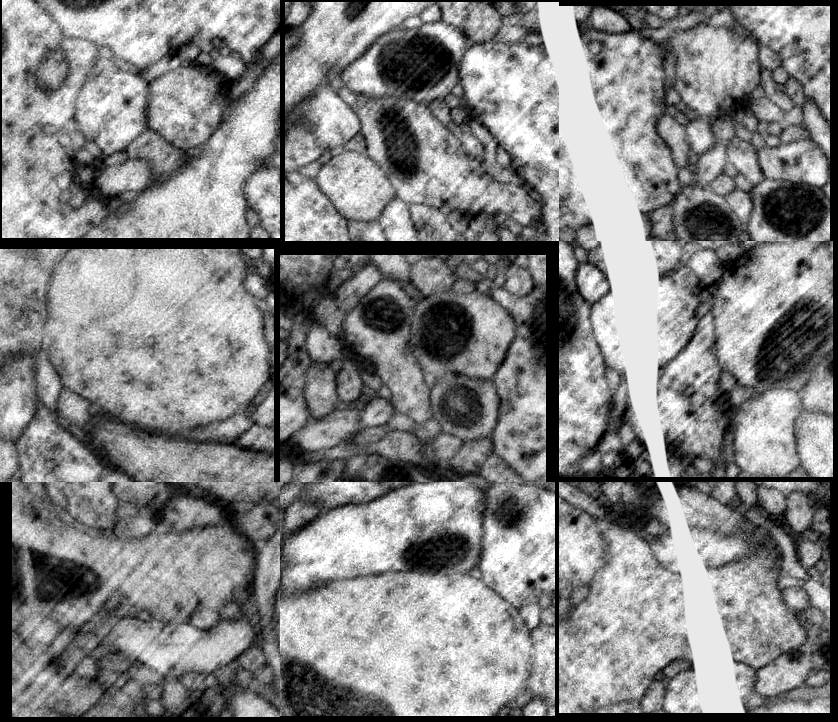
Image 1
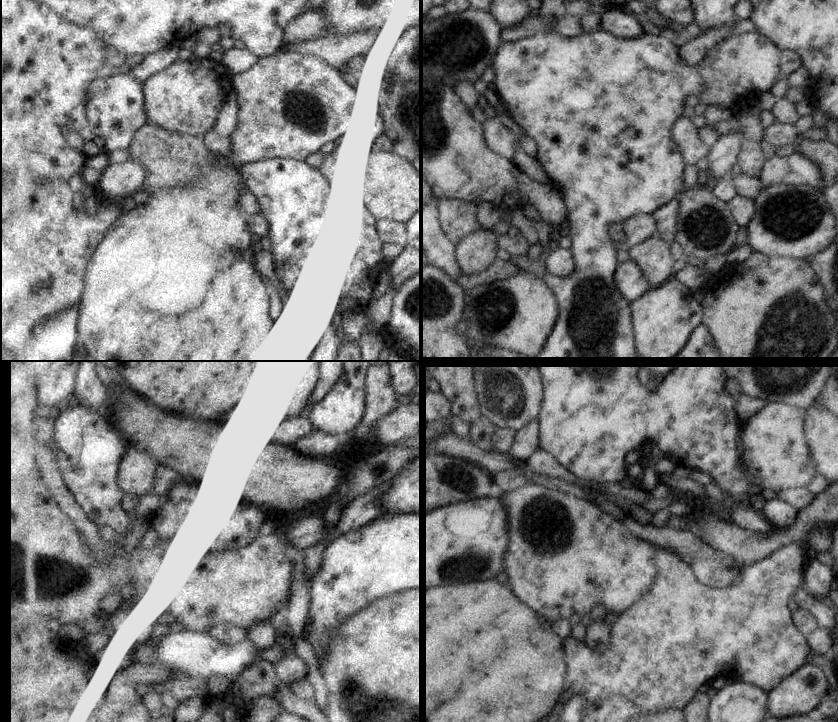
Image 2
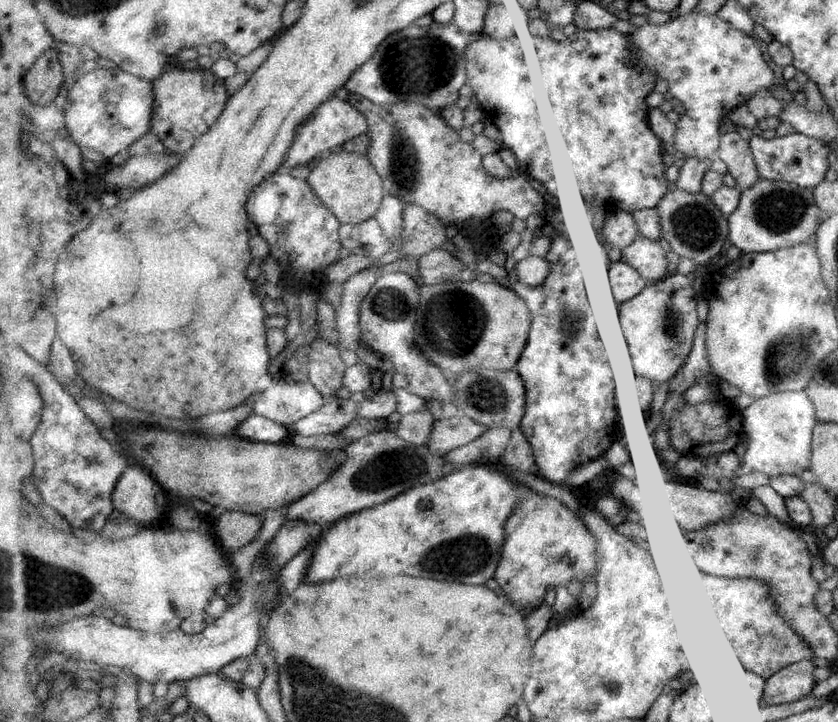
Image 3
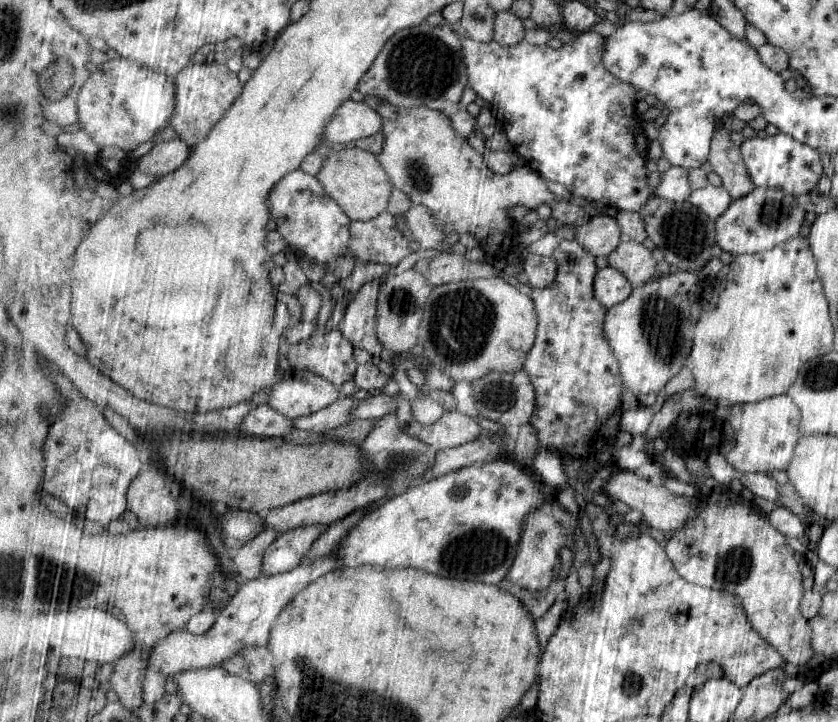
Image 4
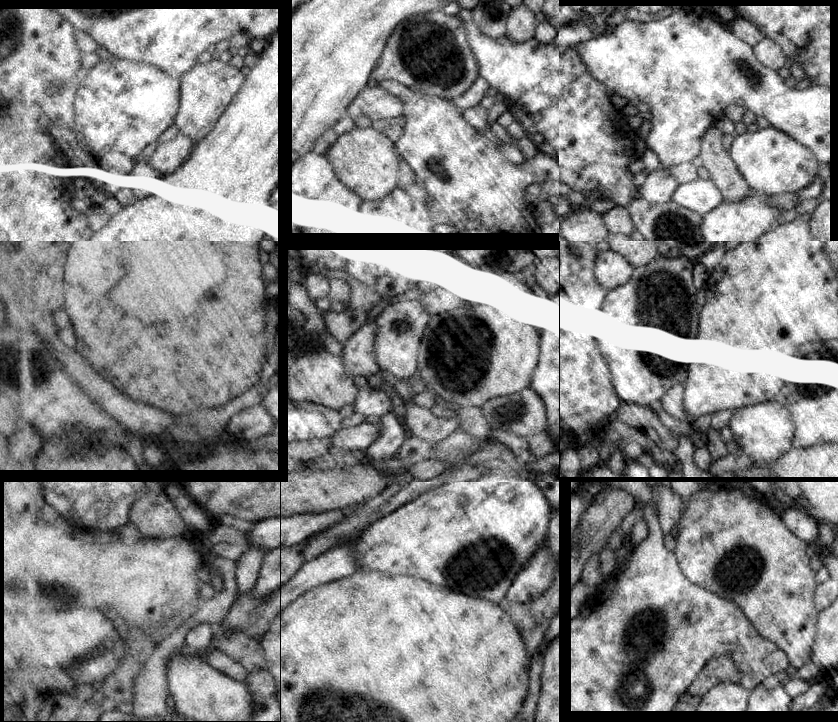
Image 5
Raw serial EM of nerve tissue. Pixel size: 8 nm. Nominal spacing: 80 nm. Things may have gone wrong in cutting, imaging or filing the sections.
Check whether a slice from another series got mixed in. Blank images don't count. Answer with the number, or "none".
none

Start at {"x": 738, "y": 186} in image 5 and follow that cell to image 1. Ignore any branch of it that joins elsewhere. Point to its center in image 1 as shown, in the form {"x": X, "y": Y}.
{"x": 743, "y": 155}

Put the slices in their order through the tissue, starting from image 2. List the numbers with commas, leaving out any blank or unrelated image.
2, 1, 3, 4, 5

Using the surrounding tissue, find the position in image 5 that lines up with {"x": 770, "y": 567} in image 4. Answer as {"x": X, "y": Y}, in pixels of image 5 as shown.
{"x": 779, "y": 566}

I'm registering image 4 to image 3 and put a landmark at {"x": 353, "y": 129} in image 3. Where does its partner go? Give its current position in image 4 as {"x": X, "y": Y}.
{"x": 365, "y": 125}

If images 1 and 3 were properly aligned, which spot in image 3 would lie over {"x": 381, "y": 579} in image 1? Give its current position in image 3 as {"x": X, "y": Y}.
{"x": 391, "y": 585}

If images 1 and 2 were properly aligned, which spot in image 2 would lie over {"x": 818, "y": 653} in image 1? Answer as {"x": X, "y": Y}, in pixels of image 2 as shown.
{"x": 827, "y": 678}

